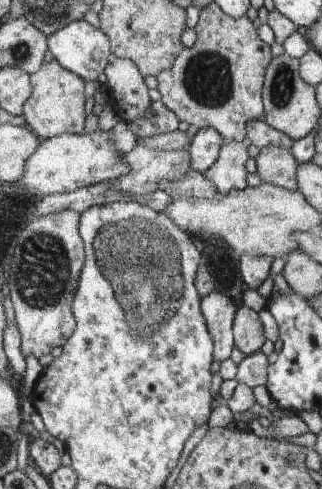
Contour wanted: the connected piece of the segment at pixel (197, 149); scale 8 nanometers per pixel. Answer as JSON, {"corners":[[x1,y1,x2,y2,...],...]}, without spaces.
{"corners":[[214,128,199,129,188,149,192,170,205,173,218,160,220,149,225,143]]}

